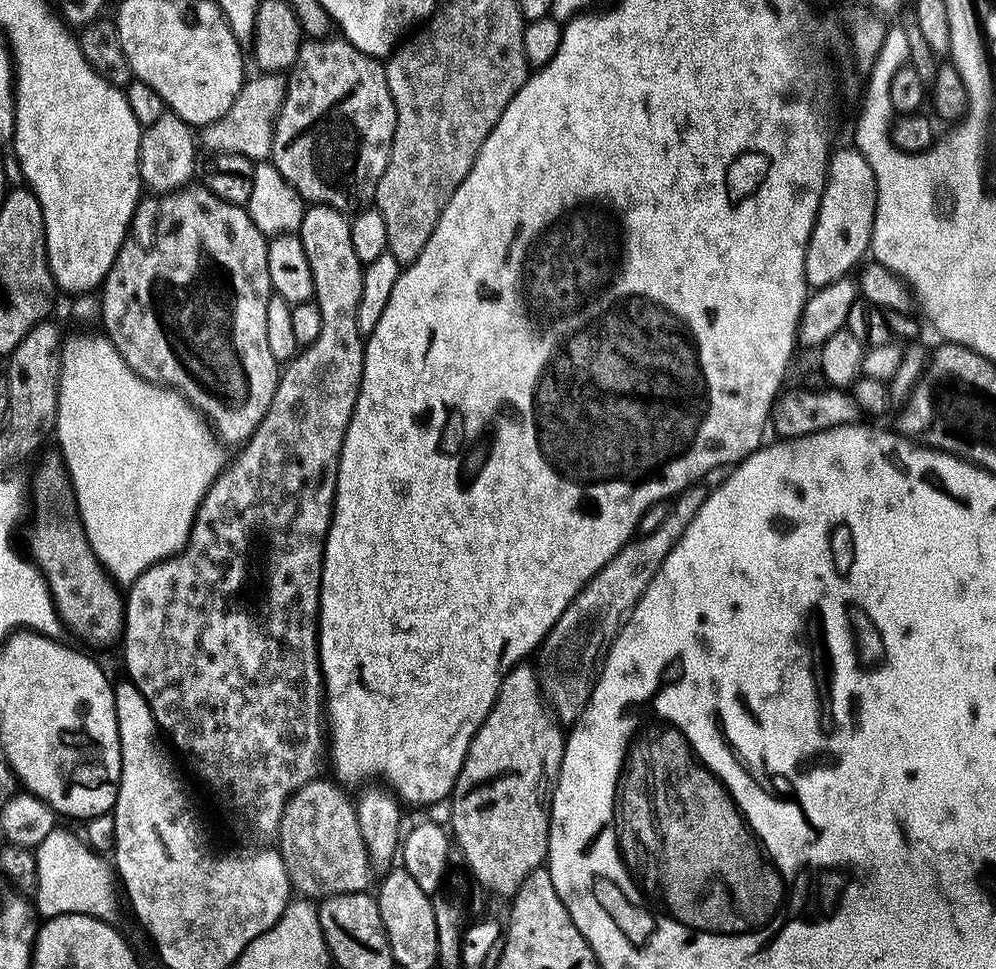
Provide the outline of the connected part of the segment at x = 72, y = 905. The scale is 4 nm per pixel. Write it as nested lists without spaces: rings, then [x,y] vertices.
[[[56,826],[53,831],[42,840],[41,844],[35,847],[34,851],[36,853],[36,890],[34,893],[34,908],[41,917],[47,918],[50,916],[61,916],[62,914],[86,914],[87,916],[96,916],[99,920],[111,921],[113,919],[112,915],[116,912],[116,892],[118,896],[118,884],[114,879],[113,865],[109,863],[109,861],[107,864],[107,862],[104,861],[107,859],[105,859],[101,853],[92,851],[81,837],[79,840],[74,833],[67,832],[62,826]]]

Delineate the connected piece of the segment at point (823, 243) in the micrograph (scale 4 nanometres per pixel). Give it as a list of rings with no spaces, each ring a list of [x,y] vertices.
[[[837,147],[828,161],[828,180],[824,183],[824,193],[806,250],[804,273],[811,289],[819,289],[847,277],[852,272],[851,268],[869,255],[875,217],[876,179],[870,162],[858,148]]]

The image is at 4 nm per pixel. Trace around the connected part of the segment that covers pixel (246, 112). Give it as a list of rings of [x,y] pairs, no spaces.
[[[256,74],[253,80],[252,77],[245,79],[230,110],[226,110],[215,124],[205,124],[199,129],[199,143],[212,148],[208,150],[242,154],[253,162],[267,161],[272,155],[272,131],[284,101],[285,87],[285,77],[280,74]]]

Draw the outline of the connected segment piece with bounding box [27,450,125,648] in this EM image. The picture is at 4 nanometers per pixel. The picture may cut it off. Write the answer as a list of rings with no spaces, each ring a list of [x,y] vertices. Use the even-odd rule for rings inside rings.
[[[52,450],[49,456],[43,456],[39,457],[40,465],[30,479],[30,500],[32,504],[36,503],[38,511],[48,516],[33,518],[28,528],[27,555],[48,583],[65,629],[96,648],[104,648],[115,640],[117,643],[124,635],[125,597],[108,577],[109,569],[94,554],[79,515],[52,516],[55,512],[64,512],[73,507],[72,482],[68,479],[68,469],[59,451]]]

